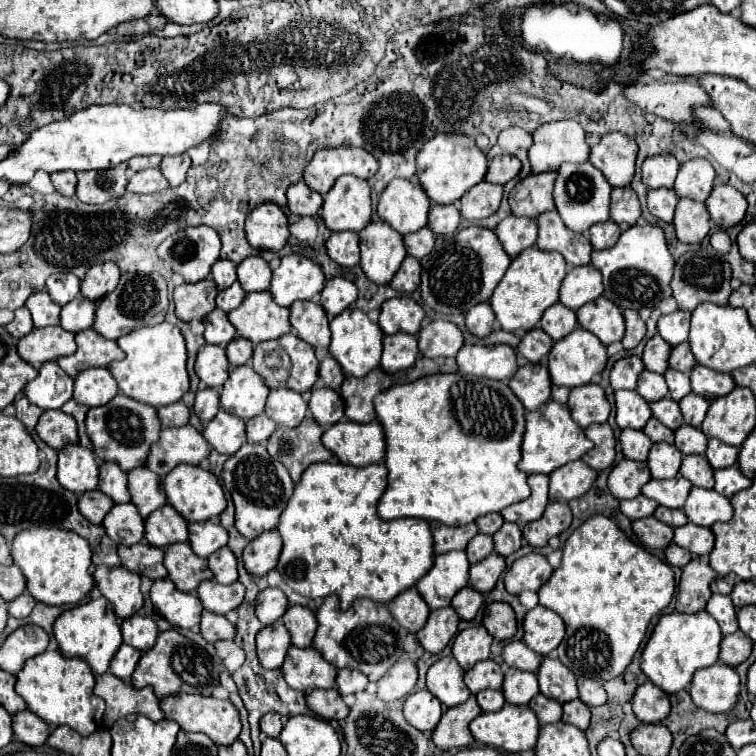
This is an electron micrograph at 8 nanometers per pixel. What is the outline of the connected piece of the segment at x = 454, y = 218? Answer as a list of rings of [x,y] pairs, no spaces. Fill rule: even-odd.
[[[435,203],[431,205],[427,227],[435,235],[453,233],[459,227],[459,223],[461,223],[461,215],[455,205],[435,205]]]

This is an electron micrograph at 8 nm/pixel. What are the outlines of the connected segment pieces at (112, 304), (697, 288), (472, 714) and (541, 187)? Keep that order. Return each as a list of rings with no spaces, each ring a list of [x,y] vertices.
[[[123,273],[119,285],[97,303],[93,329],[105,339],[119,339],[139,327],[161,323],[165,319],[167,307],[167,283],[159,273]]]
[[[687,251],[675,261],[675,271],[671,279],[673,297],[677,299],[677,307],[683,311],[693,311],[699,303],[711,301],[723,305],[731,295],[731,267],[723,255],[701,255],[697,251]]]
[[[471,695],[465,703],[451,707],[443,713],[439,725],[435,727],[431,739],[433,743],[447,751],[447,749],[461,749],[473,743],[471,731],[469,731],[469,723],[481,713],[475,697]]]
[[[555,173],[527,175],[525,179],[521,179],[509,193],[511,213],[521,217],[537,217],[545,211],[551,211],[555,207],[551,197],[553,181]]]

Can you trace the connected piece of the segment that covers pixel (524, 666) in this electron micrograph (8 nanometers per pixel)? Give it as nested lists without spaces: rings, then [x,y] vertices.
[[[509,641],[503,647],[503,663],[507,667],[515,667],[519,671],[537,671],[539,663],[541,663],[541,655],[537,655],[535,651],[531,651],[523,641]]]

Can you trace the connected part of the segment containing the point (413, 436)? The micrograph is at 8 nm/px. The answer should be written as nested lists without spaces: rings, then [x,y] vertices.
[[[459,373],[427,375],[427,377],[421,377],[419,381],[395,385],[395,387],[379,393],[379,397],[375,397],[375,413],[377,413],[379,423],[383,425],[383,431],[385,431],[385,443],[387,443],[385,467],[389,471],[387,489],[381,495],[379,505],[377,505],[377,513],[381,519],[387,521],[387,519],[399,519],[399,517],[417,517],[417,519],[425,519],[425,521],[439,521],[443,525],[467,525],[467,523],[447,523],[447,521],[475,521],[481,515],[495,513],[495,511],[499,513],[501,509],[509,507],[511,503],[519,503],[529,497],[527,475],[517,469],[517,463],[521,459],[521,439],[523,439],[523,431],[525,431],[525,419],[523,419],[525,409],[505,381],[463,377]]]

